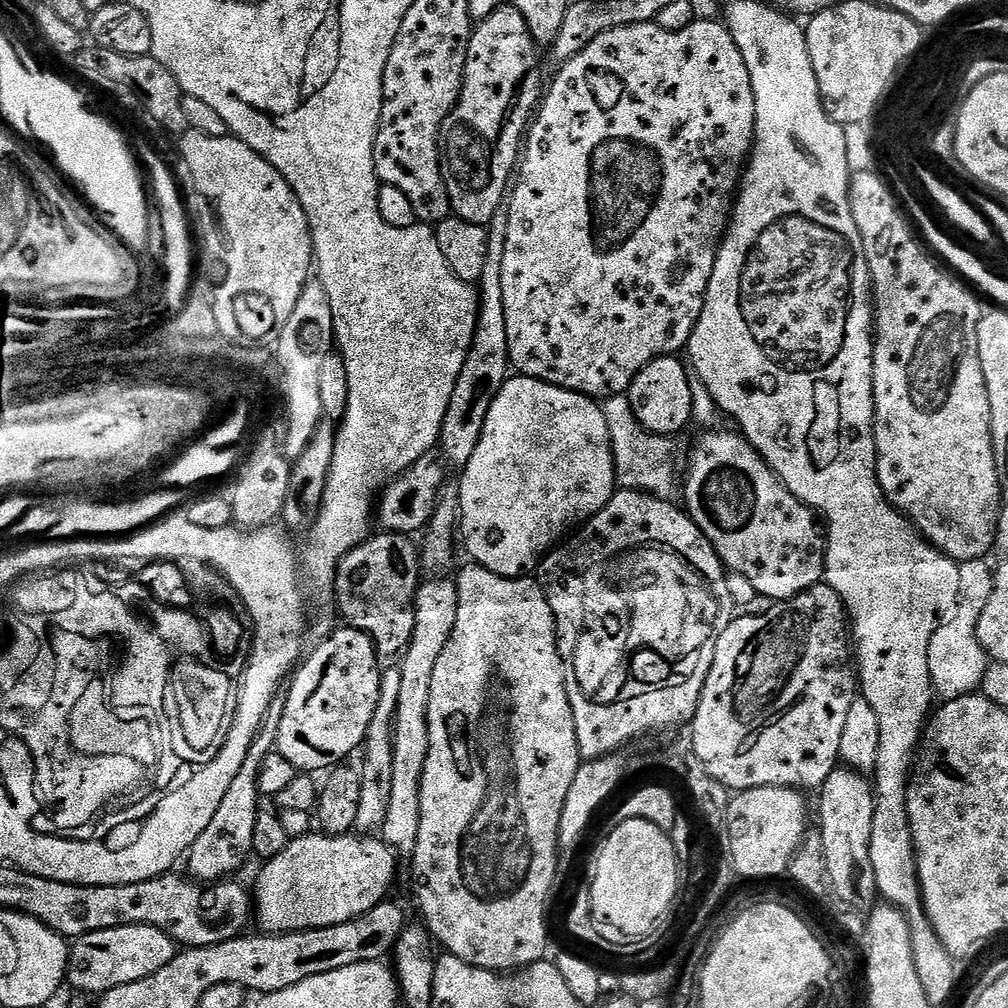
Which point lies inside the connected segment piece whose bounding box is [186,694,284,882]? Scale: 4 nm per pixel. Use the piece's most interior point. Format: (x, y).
(221, 849)

